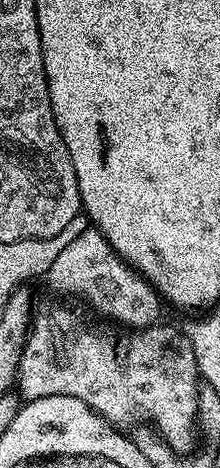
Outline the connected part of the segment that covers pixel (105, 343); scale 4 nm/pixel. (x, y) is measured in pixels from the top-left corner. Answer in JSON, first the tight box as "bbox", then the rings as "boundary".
{"bbox":[18,303,201,452],"boundary":[[[51,303],[40,311],[38,308],[31,320],[31,331],[27,335],[19,362],[18,398],[30,401],[41,397],[77,397],[119,429],[126,428],[126,423],[133,422],[138,415],[144,415],[152,423],[148,424],[176,452],[186,452],[190,448],[187,446],[197,439],[201,380],[191,338],[182,330],[166,327],[165,323],[160,321],[153,327],[144,327],[128,334],[131,336],[128,337],[127,344],[118,351],[109,336],[82,323],[69,308],[62,307],[59,303]]]}

